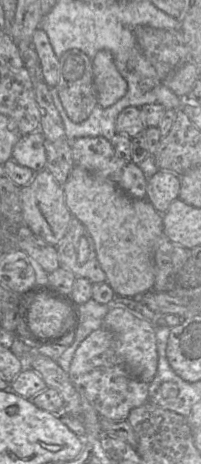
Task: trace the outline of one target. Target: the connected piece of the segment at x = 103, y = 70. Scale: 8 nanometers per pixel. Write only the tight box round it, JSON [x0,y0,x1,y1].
[94,50,127,108]

